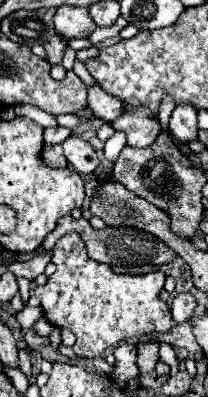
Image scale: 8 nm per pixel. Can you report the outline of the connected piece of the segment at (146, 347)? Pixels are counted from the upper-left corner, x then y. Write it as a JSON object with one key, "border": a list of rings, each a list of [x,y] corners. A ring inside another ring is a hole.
{"border":[[[141,342],[137,344],[139,350],[139,370],[141,373],[150,373],[155,370],[155,365],[159,361],[159,343]]]}

